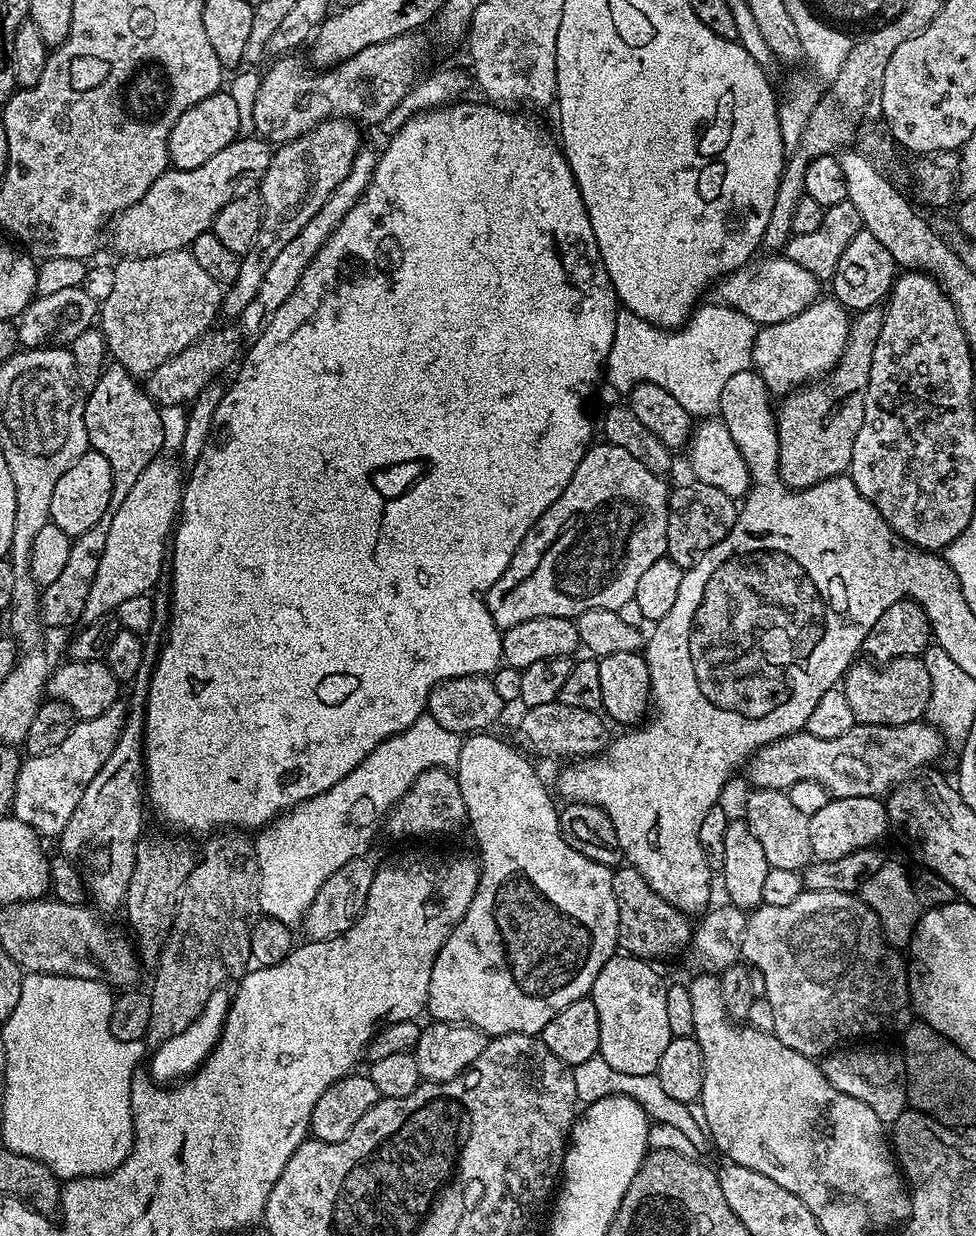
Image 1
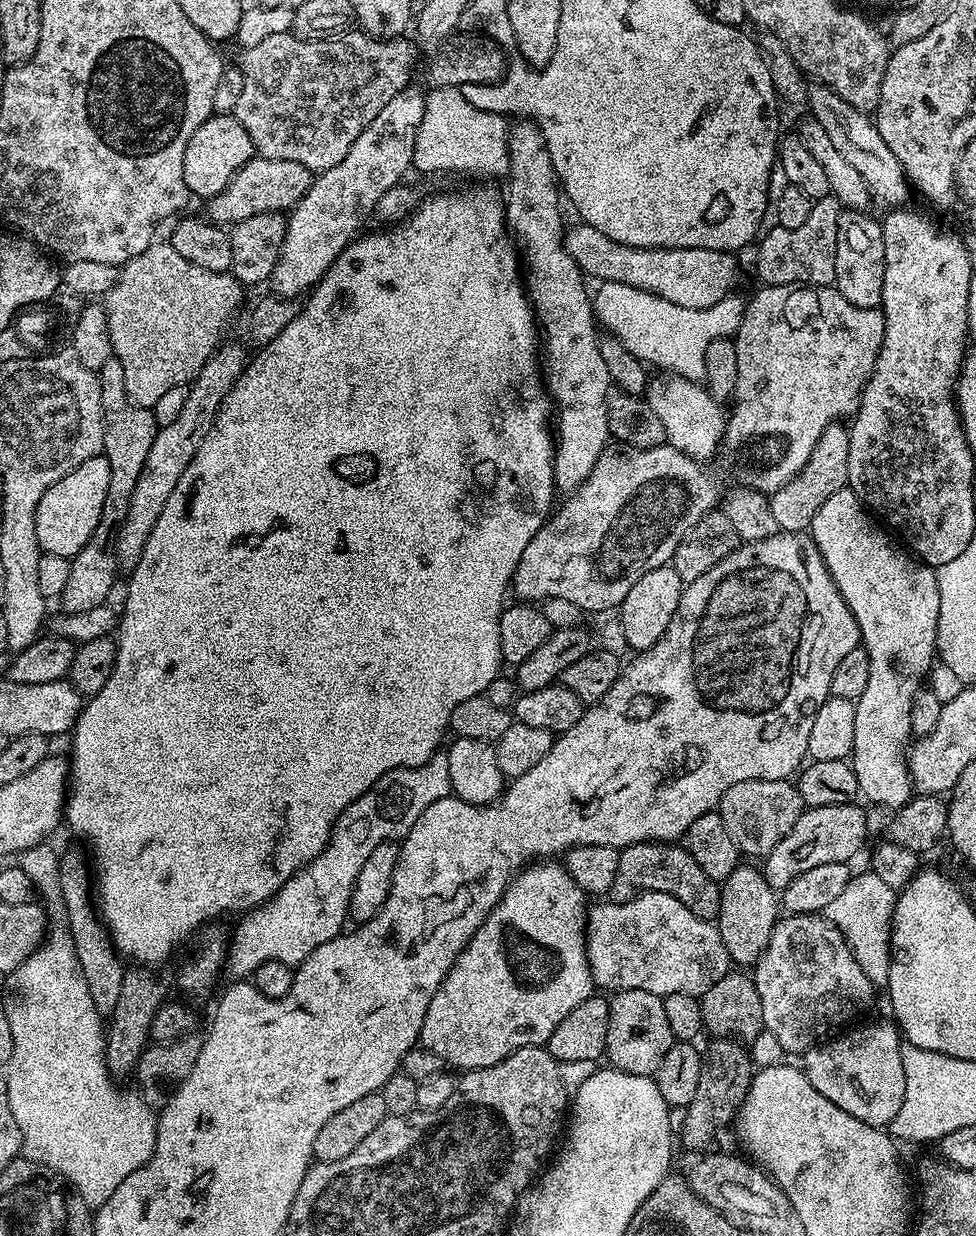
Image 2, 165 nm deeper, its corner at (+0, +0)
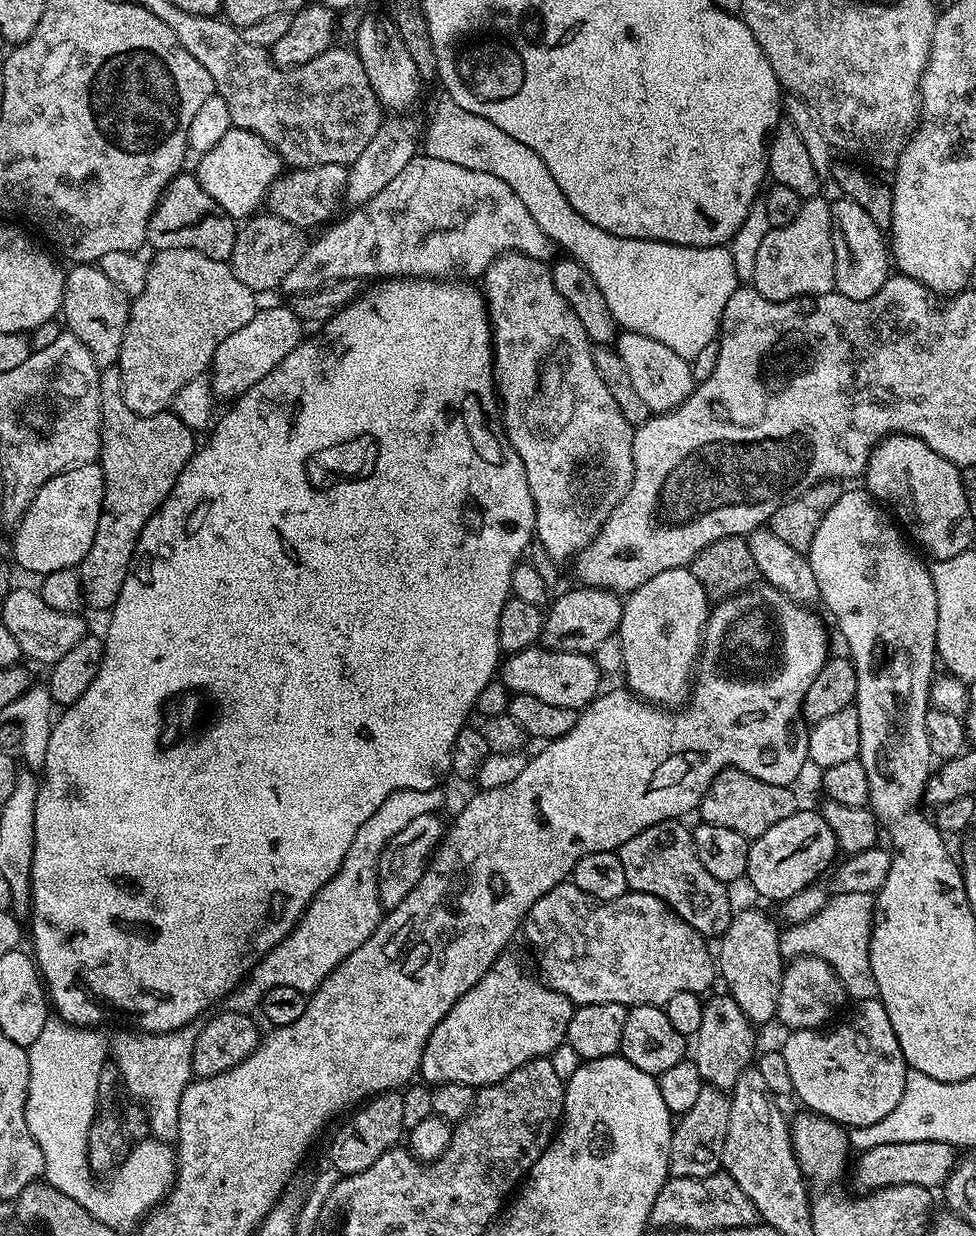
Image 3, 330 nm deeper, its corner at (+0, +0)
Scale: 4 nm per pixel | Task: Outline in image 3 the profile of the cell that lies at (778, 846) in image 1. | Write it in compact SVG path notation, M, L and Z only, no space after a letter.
M724 768L712 779L712 785L700 800L698 816L703 823L727 826L729 830L738 830L738 834L755 838L797 812L798 804L792 791L789 786L762 782L762 778L754 778L737 768Z

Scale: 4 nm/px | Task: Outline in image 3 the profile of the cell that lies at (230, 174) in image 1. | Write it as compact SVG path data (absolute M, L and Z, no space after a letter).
M320 165L317 168L288 170L270 186L266 195L266 208L271 215L286 218L286 222L299 228L319 229L337 215L336 207L340 200L342 204L345 199L347 186L348 170L345 165Z

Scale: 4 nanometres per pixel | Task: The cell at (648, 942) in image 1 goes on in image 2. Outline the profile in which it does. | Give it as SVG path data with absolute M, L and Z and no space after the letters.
M649 842L646 844L632 844L629 848L619 849L618 870L614 873L614 886L610 893L611 903L621 904L627 900L632 900L642 892L661 892L670 894L686 906L698 918L715 921L720 914L720 889L721 885L710 878L710 874L705 874L702 866L694 862L694 858L688 852L687 847L676 842Z

